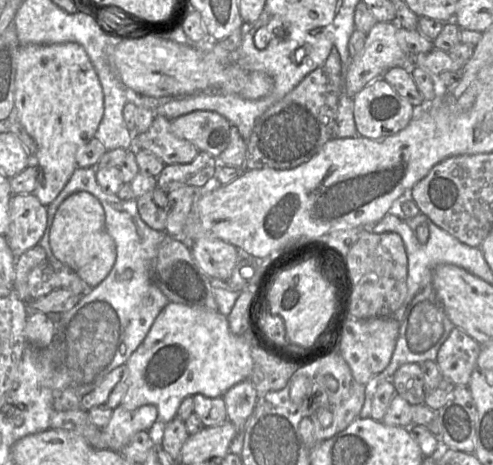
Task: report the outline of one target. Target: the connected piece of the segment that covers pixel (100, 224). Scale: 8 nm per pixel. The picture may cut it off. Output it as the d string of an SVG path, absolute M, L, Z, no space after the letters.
M88 192L74 193L60 204L50 227L49 244L54 257L74 270L91 288L106 279L116 261L116 245L106 230L104 208Z

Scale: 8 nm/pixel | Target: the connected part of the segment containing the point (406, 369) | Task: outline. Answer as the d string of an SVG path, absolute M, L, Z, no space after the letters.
M409 363L399 367L392 377L392 383L397 394L411 406L424 404L426 393L419 363Z

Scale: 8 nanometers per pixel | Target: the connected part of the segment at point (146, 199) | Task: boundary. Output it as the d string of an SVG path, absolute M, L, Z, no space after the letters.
M156 187L136 200L141 219L153 230L165 231L169 212L167 193Z

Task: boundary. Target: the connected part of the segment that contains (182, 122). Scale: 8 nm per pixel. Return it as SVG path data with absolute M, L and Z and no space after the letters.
M193 111L171 121L171 129L177 137L215 158L229 143L230 127L225 117L213 111Z

